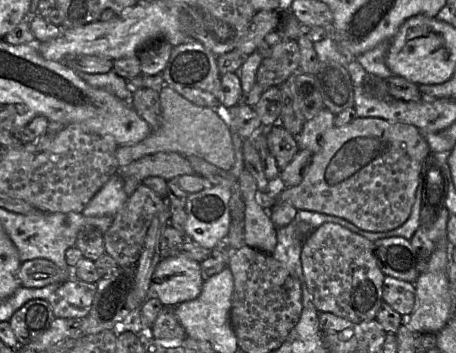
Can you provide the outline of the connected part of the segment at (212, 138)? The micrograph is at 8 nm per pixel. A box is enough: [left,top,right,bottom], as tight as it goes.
[116,85,235,171]

